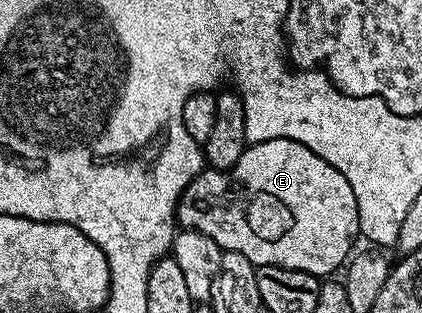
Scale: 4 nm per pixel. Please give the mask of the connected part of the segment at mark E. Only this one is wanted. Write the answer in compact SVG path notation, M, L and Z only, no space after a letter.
M273 138L250 145L231 168L206 171L200 176L192 175L187 189L179 196L180 229L205 234L224 252L240 252L256 266L272 264L327 278L330 272L339 272L348 263L351 247L361 236L357 198L353 198L353 186L349 186L345 174L309 150L309 146L289 138Z

